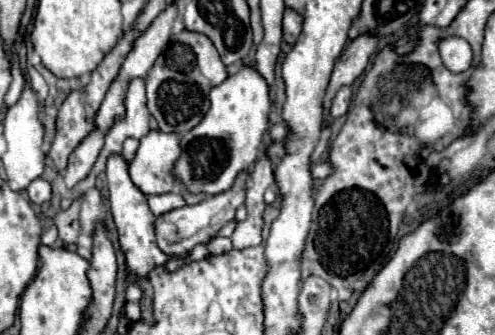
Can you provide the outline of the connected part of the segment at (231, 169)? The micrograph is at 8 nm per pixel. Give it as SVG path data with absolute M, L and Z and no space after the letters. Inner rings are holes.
M243 64L235 74L229 74L223 84L211 90L211 108L203 116L203 120L193 130L189 130L185 136L181 136L183 154L175 164L177 180L181 180L191 192L207 192L209 196L229 190L237 174L243 168L251 168L251 164L257 160L257 144L261 146L263 136L269 128L271 106L273 106L273 100L269 96L269 84L253 66Z

